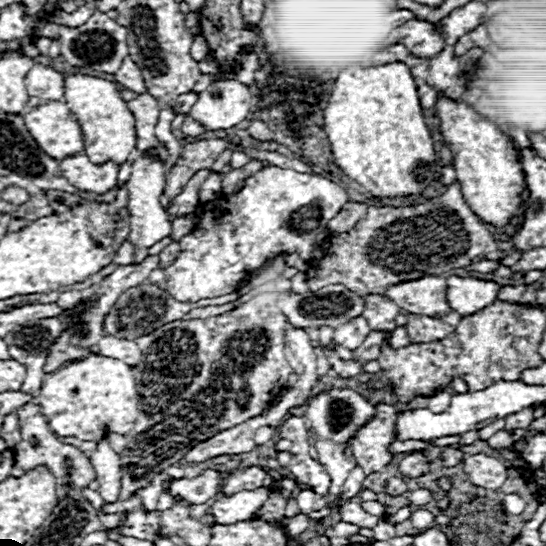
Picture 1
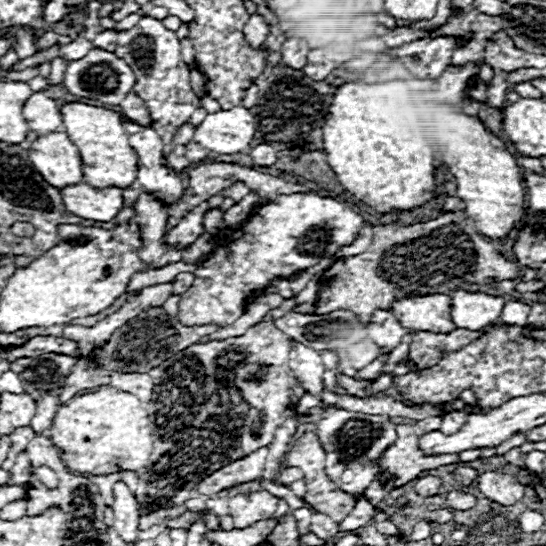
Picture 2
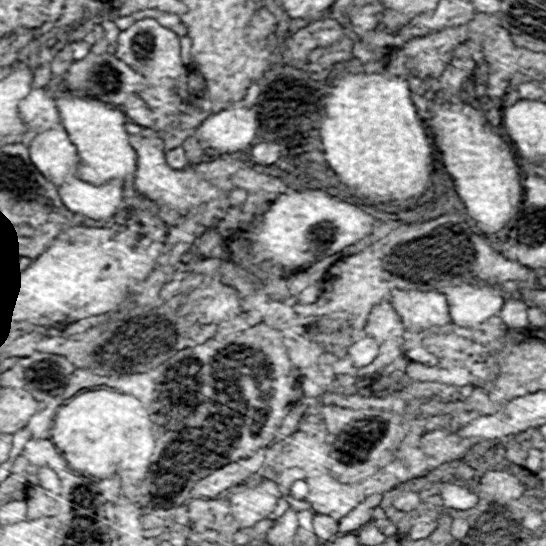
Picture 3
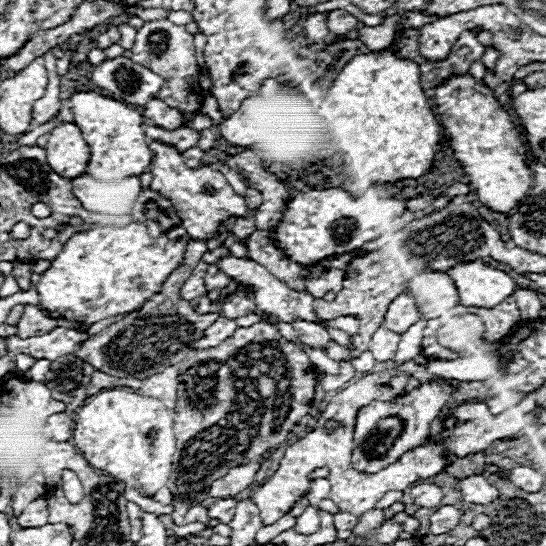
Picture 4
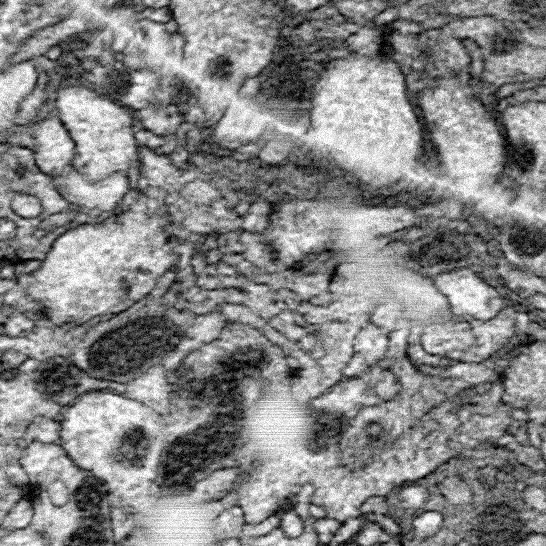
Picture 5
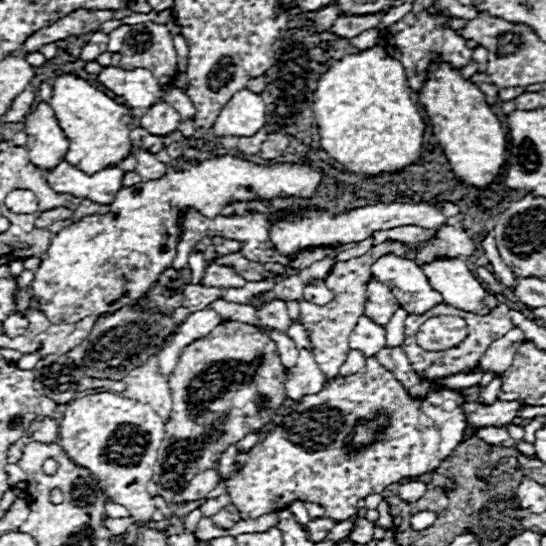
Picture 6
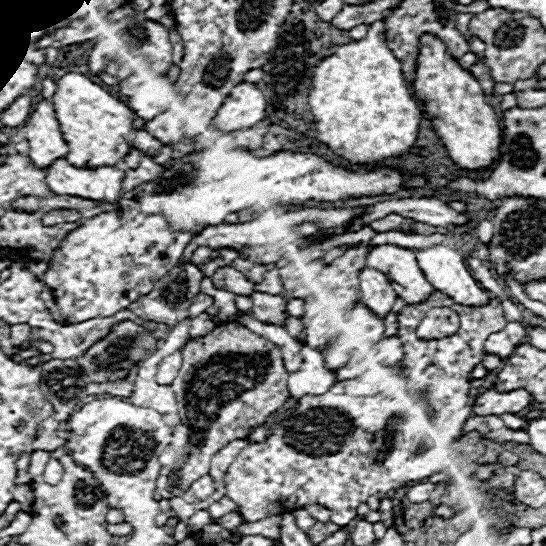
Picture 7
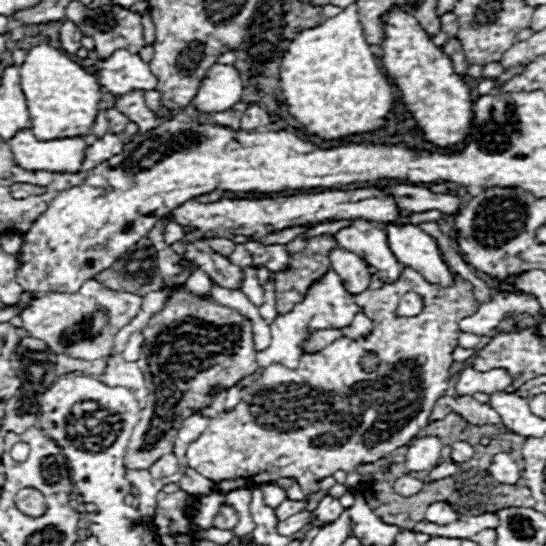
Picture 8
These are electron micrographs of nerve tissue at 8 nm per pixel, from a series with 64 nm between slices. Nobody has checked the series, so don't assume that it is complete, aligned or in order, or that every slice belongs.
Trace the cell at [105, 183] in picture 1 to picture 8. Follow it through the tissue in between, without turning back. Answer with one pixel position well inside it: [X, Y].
[67, 155]

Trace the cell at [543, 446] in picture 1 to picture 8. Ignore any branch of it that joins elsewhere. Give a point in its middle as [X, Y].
[516, 414]

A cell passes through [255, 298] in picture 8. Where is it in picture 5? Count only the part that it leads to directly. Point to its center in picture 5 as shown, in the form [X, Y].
[312, 346]

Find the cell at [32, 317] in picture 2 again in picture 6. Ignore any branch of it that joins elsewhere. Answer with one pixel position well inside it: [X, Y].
[103, 262]

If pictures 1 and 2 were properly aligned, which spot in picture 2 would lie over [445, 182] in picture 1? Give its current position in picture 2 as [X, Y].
[449, 203]

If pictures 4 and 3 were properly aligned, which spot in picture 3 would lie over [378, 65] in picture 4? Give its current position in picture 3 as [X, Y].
[369, 77]

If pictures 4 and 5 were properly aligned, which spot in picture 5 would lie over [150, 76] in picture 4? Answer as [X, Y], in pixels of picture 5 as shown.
[139, 78]

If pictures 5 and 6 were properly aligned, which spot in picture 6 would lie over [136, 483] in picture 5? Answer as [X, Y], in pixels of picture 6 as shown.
[132, 481]

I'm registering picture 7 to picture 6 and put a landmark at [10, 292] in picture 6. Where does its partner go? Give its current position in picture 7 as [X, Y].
[13, 296]

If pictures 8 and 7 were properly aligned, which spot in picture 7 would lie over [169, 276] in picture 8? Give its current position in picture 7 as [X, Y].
[201, 300]

